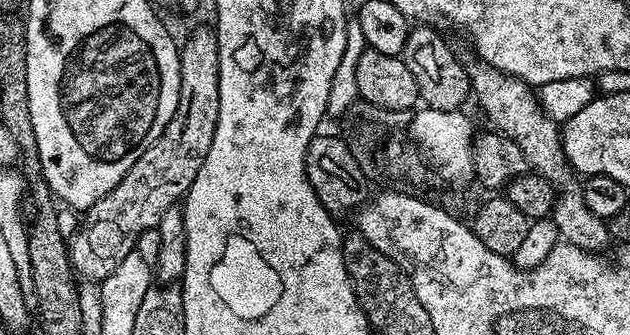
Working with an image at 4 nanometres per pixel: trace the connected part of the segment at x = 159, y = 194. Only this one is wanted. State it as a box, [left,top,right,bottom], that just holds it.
[68,27,219,282]

